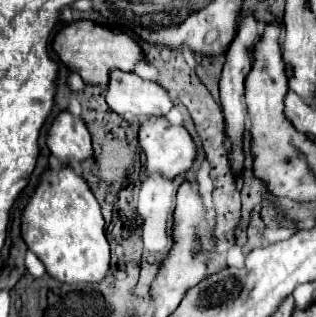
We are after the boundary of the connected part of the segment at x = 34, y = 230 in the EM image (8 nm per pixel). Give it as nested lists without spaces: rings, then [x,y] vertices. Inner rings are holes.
[[[63,165],[57,171],[45,169],[39,175],[39,183],[21,213],[21,237],[25,239],[27,247],[41,259],[47,273],[51,277],[57,277],[59,281],[97,283],[105,275],[109,275],[109,243],[105,239],[105,221],[103,221],[99,203],[91,193],[89,185],[85,183],[85,179],[77,175],[71,165]]]

